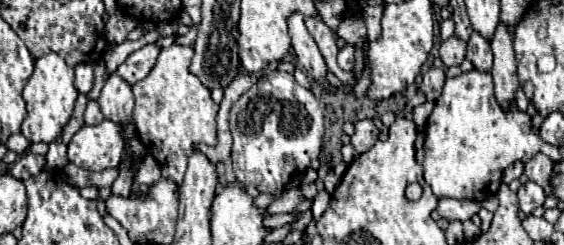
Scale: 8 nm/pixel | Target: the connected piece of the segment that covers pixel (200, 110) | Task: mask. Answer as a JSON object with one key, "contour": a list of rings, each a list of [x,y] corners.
{"contour":[[[172,44],[162,48],[156,66],[150,74],[132,86],[136,108],[134,108],[134,126],[140,134],[140,142],[148,152],[160,162],[162,174],[176,184],[182,182],[186,172],[186,158],[194,144],[216,144],[216,114],[218,104],[212,100],[210,90],[202,86],[200,78],[194,76],[190,68],[190,60],[194,56],[192,46]]]}

